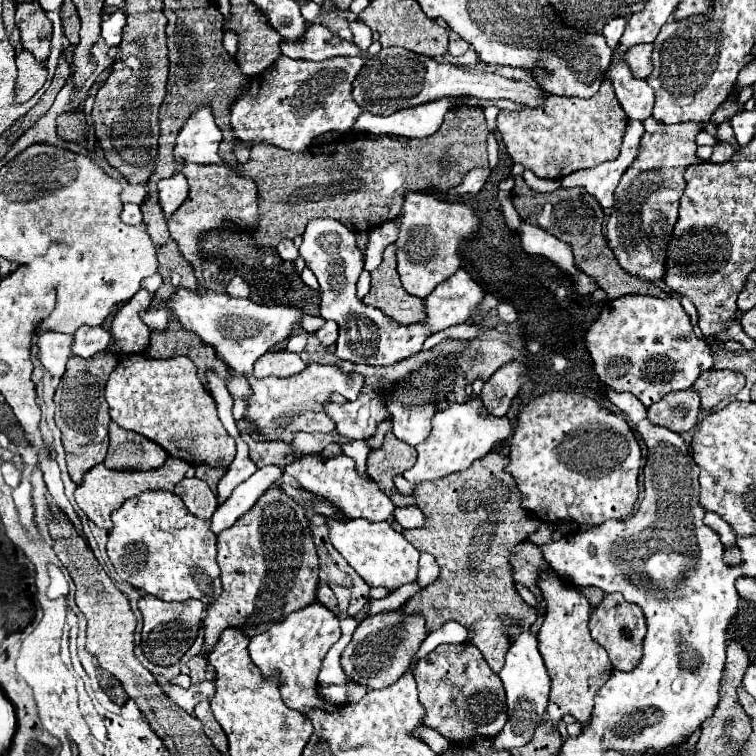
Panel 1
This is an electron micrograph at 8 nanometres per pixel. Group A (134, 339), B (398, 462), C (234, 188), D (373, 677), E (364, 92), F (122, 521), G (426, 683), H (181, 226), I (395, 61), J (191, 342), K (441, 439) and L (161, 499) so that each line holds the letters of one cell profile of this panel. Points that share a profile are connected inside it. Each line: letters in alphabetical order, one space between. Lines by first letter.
A
B
C H
D
E I
F L
G
J
K

